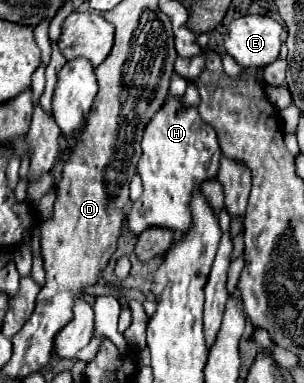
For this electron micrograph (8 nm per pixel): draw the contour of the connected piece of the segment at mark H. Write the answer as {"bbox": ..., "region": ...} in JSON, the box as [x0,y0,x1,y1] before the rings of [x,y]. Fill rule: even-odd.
{"bbox":[124,99,220,235],"region":[[[170,99],[156,117],[148,123],[142,137],[142,157],[138,161],[138,175],[142,179],[142,195],[132,203],[124,215],[124,223],[132,235],[140,235],[150,227],[164,227],[172,231],[186,231],[192,225],[190,199],[194,191],[208,179],[214,179],[220,169],[220,145],[216,131],[202,121],[196,107],[182,109],[178,99]]]}

